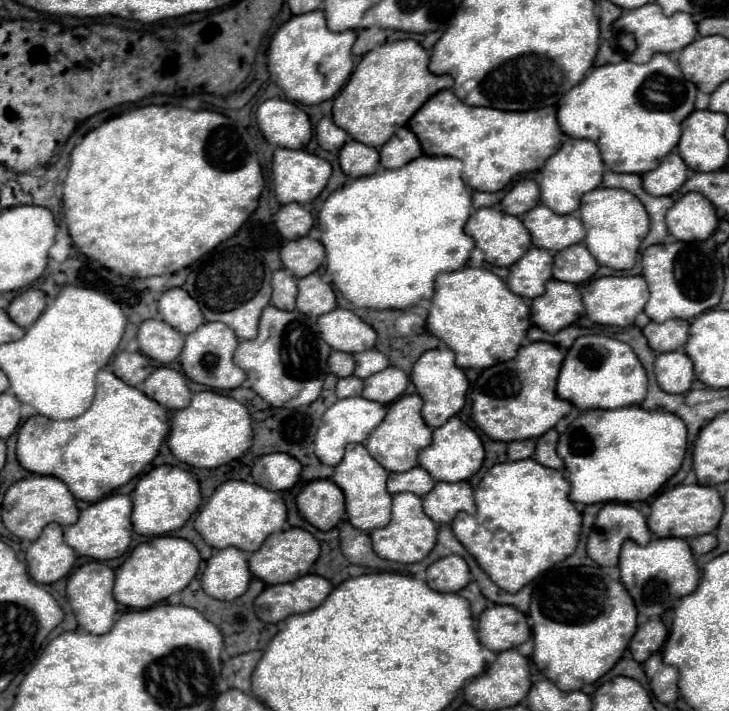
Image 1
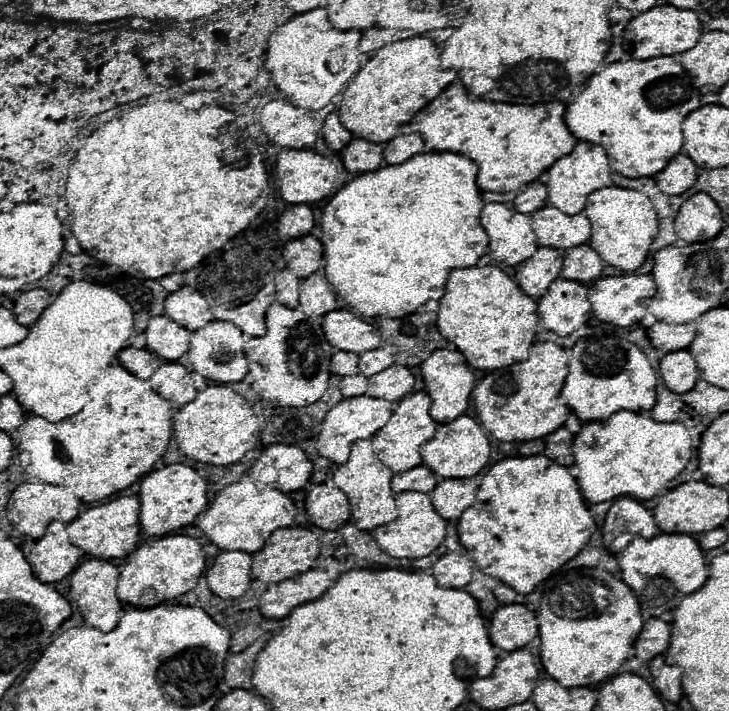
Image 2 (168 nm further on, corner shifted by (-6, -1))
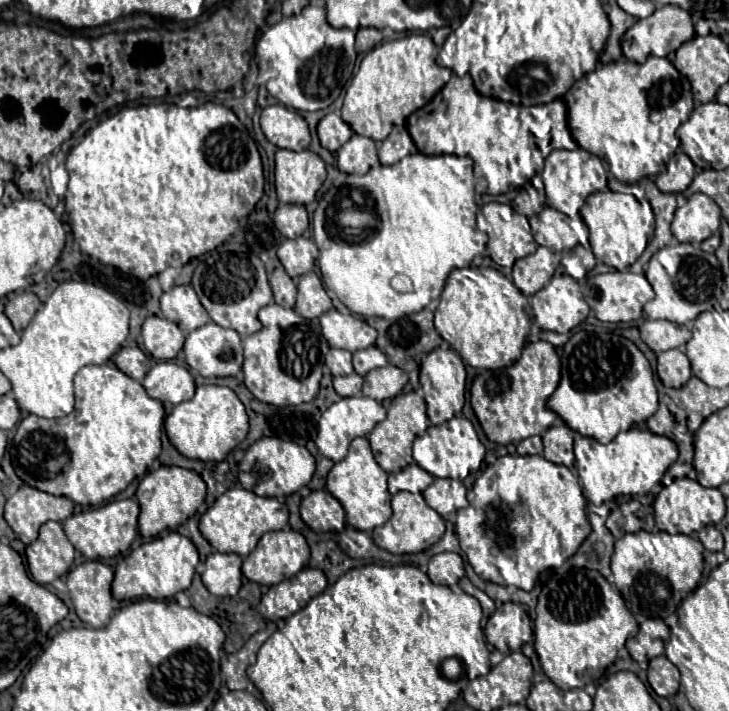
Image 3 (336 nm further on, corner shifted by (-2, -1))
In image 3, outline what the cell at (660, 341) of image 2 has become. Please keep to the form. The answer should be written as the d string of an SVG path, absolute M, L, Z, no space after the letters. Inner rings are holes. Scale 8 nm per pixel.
M644 320L640 324L640 336L654 350L654 354L660 354L684 346L692 334L686 326L668 320Z

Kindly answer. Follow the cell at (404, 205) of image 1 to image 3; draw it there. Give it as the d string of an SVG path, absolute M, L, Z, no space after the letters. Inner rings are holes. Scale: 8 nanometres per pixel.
M412 154L412 156L406 156L406 158L402 158L400 162L396 162L392 166L382 166L382 164L374 166L364 176L348 174L346 176L346 186L342 186L338 192L335 188L329 190L318 202L318 208L316 208L314 218L312 218L312 238L314 238L314 242L320 250L318 266L321 279L327 290L336 294L338 300L354 314L360 314L360 316L366 316L366 318L372 318L372 316L386 318L386 320L392 322L396 322L402 316L420 312L422 308L426 308L430 304L430 300L436 300L442 294L442 288L444 288L444 282L446 282L450 270L452 268L468 268L470 262L474 260L474 256L478 256L486 250L488 236L484 232L480 232L478 226L476 226L478 204L474 200L474 174L472 174L472 168L474 168L474 162L470 158Z

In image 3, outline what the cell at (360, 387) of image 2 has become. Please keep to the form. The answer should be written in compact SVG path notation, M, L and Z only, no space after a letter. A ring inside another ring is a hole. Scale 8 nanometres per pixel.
M358 374L338 376L338 378L334 378L334 390L340 396L360 396L362 394L362 382L364 382L364 378Z

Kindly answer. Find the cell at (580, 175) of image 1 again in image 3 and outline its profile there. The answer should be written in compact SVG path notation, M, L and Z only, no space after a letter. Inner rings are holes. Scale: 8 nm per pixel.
M578 148L578 150L554 150L545 160L544 172L542 172L542 180L544 180L544 187L546 193L546 204L564 212L570 218L576 218L586 196L598 190L608 190L606 184L606 170L602 166L602 162Z

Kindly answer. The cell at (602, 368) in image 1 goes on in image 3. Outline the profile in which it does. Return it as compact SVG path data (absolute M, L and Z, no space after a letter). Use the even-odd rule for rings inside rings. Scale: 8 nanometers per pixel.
M574 332L564 346L564 364L562 364L562 378L556 388L556 392L548 398L546 406L556 412L566 426L570 426L574 432L594 438L602 444L608 444L616 438L618 432L642 426L656 410L658 410L658 390L654 386L654 374L650 368L650 362L646 356L636 348L634 342L622 338L618 348L610 348L608 342L606 346L602 344L600 334L592 332Z

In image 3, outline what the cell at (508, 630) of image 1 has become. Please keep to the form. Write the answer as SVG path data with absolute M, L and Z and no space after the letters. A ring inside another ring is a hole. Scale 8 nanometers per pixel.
M514 602L498 604L484 628L485 639L502 654L518 652L522 644L532 640L532 620Z

